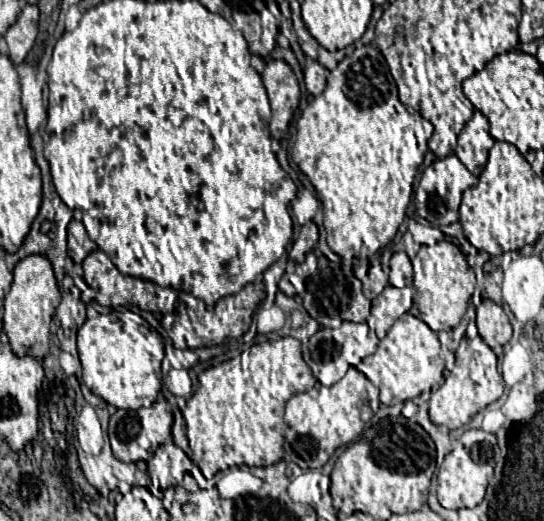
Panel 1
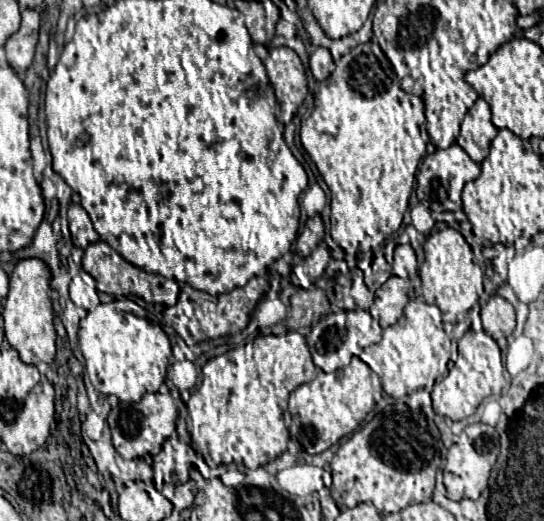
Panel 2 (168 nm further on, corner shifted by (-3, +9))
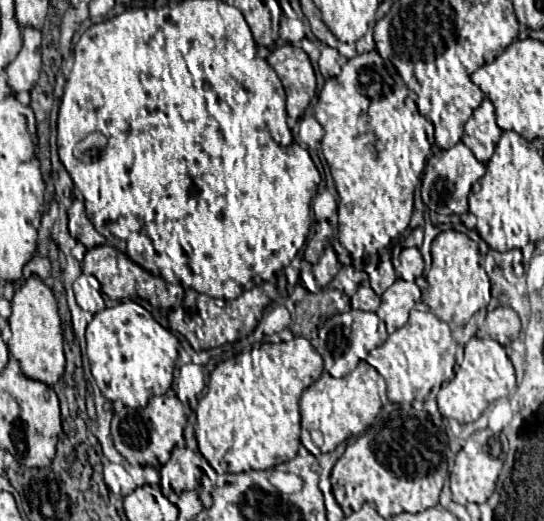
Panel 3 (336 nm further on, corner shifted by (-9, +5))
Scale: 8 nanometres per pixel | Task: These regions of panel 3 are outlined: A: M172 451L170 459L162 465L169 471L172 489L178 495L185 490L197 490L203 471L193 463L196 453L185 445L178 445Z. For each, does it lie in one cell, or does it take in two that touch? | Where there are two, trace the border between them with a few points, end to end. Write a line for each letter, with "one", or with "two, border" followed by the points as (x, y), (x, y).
A: one

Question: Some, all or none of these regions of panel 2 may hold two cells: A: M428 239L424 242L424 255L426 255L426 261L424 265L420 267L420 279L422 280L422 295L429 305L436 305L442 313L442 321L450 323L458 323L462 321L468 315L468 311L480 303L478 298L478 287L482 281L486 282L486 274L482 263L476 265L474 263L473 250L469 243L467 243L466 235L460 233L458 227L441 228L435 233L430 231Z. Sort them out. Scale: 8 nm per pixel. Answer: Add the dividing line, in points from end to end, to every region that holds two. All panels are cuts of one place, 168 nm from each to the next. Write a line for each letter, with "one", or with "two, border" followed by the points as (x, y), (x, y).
A: one

